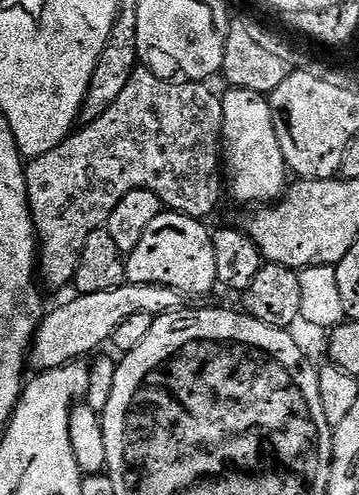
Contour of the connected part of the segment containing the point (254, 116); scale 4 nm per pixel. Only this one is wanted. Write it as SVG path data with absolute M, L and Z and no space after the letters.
M231 87L228 92L222 94L221 106L223 107L223 123L221 124L221 140L222 140L222 172L224 180L227 182L227 193L234 197L237 201L257 201L253 203L273 203L284 194L287 188L287 180L289 177L288 170L285 168L285 160L280 150L278 136L275 135L274 119L271 115L270 103L268 96L261 92L251 91L250 88Z

